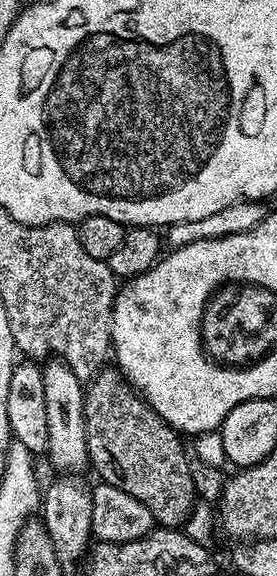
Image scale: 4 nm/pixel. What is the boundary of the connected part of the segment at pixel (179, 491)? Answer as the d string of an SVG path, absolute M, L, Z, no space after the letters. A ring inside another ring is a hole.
M102 367L88 382L85 390L85 434L89 465L98 473L100 480L111 487L119 487L127 495L139 499L147 511L151 511L154 522L161 527L184 526L195 506L195 490L191 479L191 457L185 454L182 434L171 428L151 406L145 402L138 390L116 367Z

